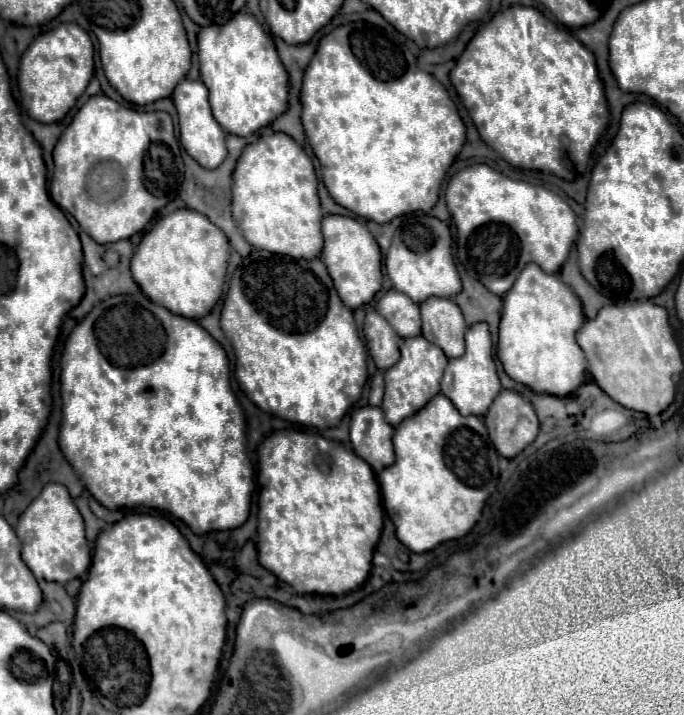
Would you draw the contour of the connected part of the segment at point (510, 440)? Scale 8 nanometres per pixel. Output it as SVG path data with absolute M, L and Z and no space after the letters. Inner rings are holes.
M502 390L486 418L492 444L504 458L514 458L538 434L538 416L528 400L514 390Z

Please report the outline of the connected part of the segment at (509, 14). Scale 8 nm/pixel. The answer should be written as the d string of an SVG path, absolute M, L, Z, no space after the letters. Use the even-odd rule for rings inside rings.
M510 6L494 14L470 40L450 72L450 80L462 94L468 94L464 106L482 140L516 168L552 172L564 180L574 180L584 174L592 146L608 124L608 104L602 80L598 80L594 54L554 22L548 26L548 20L536 8Z

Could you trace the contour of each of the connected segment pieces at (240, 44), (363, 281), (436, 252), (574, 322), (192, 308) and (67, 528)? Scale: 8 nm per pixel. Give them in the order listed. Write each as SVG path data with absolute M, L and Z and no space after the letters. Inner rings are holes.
M236 12L226 24L210 24L198 32L198 62L202 82L210 90L210 106L216 122L236 136L248 136L268 126L288 108L288 74L278 58L272 38L266 36L258 20L248 12Z
M328 214L322 220L322 234L324 234L322 260L334 280L334 286L338 288L342 302L350 310L368 304L382 286L382 254L370 230L350 216Z
M424 216L416 222L408 222L400 226L392 238L392 244L386 254L386 272L398 288L398 292L406 292L414 302L426 300L426 296L454 296L460 292L460 276L452 262L450 254L450 226L438 218Z
M526 264L526 268L520 272L518 280L514 282L514 288L504 296L504 308L502 308L502 320L500 320L500 340L498 340L498 356L504 364L506 374L530 386L536 392L552 394L552 396L568 396L572 394L584 380L586 380L586 360L584 352L574 340L576 330L584 324L582 304L574 292L570 292L570 286L562 284L562 278L558 274L546 274L538 264Z
M180 208L156 220L144 234L132 256L130 270L136 284L152 302L178 316L198 320L206 316L222 296L228 254L228 238L218 226L194 210Z
M46 484L38 498L20 514L16 536L22 542L22 560L36 578L68 582L82 578L90 566L90 548L84 538L84 520L62 484Z

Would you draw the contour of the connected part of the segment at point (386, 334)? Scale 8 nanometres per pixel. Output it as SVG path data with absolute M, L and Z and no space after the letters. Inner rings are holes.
M376 310L366 312L364 338L368 344L370 356L380 370L386 370L398 362L398 356L400 356L398 336L390 328L390 324L386 324L386 320L382 320L382 316L378 316Z

